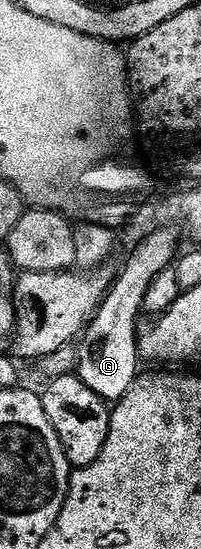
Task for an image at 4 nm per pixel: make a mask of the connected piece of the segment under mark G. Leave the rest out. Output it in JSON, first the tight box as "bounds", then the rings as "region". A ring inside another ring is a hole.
{"bounds":[74,228,178,404],"region":[[[159,228],[131,247],[132,255],[129,256],[124,271],[115,275],[108,295],[104,297],[104,301],[96,309],[96,314],[78,339],[80,351],[77,349],[74,354],[75,373],[82,380],[82,384],[90,388],[90,392],[94,392],[109,404],[115,404],[122,396],[126,396],[126,392],[141,373],[142,359],[136,325],[140,318],[142,319],[146,291],[154,281],[154,276],[169,269],[178,257],[175,233],[177,234],[177,231],[172,228]]]}

